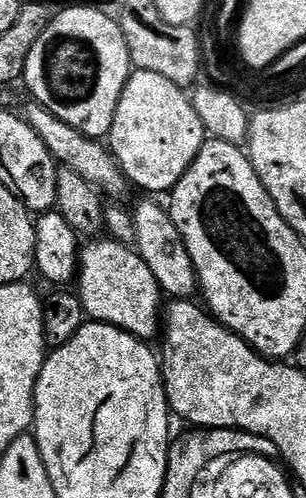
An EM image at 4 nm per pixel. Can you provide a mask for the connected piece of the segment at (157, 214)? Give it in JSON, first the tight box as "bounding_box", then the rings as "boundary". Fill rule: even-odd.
{"bounding_box":[131,199,198,299],"boundary":[[[144,199],[148,201],[140,201],[136,205],[136,209],[131,210],[132,218],[134,219],[134,231],[136,232],[135,250],[140,254],[141,259],[146,263],[146,267],[150,267],[150,271],[154,271],[154,279],[160,285],[161,290],[169,298],[172,299],[188,299],[195,294],[198,289],[196,279],[196,268],[190,259],[190,255],[186,251],[186,243],[182,239],[182,235],[178,235],[178,227],[174,227],[171,215],[168,214],[167,208],[162,204],[159,205],[159,200]]]}

